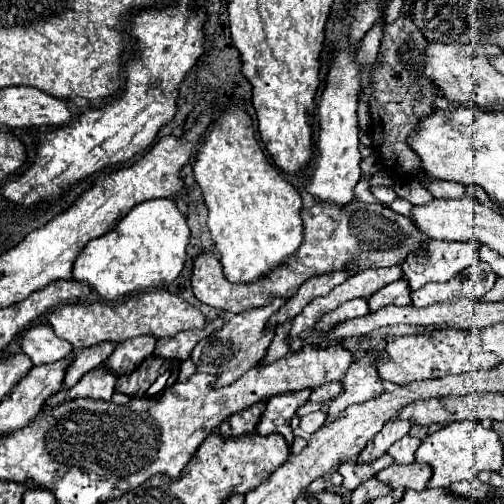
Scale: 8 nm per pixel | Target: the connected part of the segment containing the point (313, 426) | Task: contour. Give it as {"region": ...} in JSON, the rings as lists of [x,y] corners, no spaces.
{"region":[[[318,410],[318,412],[312,412],[304,418],[300,418],[300,430],[304,434],[314,434],[324,422],[326,422],[326,414],[322,410]]]}

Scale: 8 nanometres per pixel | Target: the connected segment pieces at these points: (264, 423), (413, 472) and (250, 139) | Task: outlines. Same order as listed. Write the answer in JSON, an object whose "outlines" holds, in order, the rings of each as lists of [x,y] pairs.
{"outlines":[[[[310,390],[272,396],[266,402],[266,410],[262,412],[256,432],[260,436],[268,436],[268,434],[276,432],[276,434],[282,434],[288,442],[292,442],[294,434],[290,428],[290,420],[296,414],[296,410],[308,402],[308,396],[310,396]]],[[[412,462],[408,466],[390,466],[382,472],[378,472],[378,480],[384,484],[390,484],[392,490],[424,490],[428,480],[432,476],[432,470],[426,464],[420,462]]],[[[230,108],[222,114],[206,132],[202,148],[194,162],[194,178],[202,188],[204,202],[208,206],[208,228],[214,240],[216,252],[224,268],[226,280],[232,284],[244,284],[268,276],[274,268],[280,268],[290,254],[298,250],[304,236],[302,224],[302,198],[296,188],[280,176],[280,172],[266,160],[262,148],[256,142],[250,116],[240,108]]]]}

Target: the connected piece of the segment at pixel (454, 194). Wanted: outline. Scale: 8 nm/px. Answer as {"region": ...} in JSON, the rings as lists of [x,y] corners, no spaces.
{"region":[[[436,180],[436,182],[428,184],[426,188],[434,194],[434,198],[444,198],[444,200],[448,200],[448,198],[466,198],[466,186],[456,184],[456,182]]]}

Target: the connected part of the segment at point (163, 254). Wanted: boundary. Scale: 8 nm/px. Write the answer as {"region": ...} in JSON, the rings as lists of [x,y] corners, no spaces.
{"region":[[[146,200],[136,204],[112,232],[86,244],[74,262],[74,280],[88,282],[108,302],[136,292],[164,288],[182,272],[188,242],[190,228],[176,202]]]}

